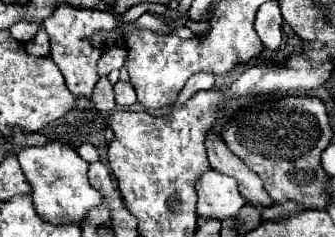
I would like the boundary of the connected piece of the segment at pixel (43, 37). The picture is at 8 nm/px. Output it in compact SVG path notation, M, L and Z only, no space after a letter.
M41 28L33 40L29 40L25 44L25 50L31 54L31 56L49 56L49 38L47 38L47 32L45 28Z

